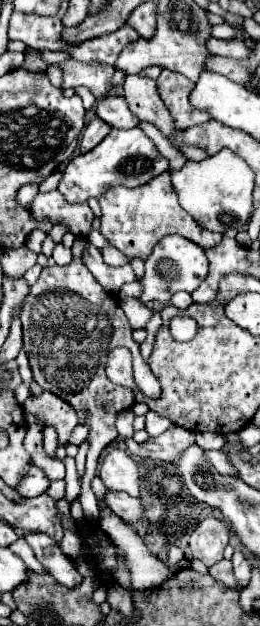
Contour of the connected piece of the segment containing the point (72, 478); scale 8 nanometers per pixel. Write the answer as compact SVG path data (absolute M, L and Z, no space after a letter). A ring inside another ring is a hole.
M64 458L64 464L66 464L66 500L68 502L74 502L78 496L80 496L80 474L76 470L76 462L74 458Z

